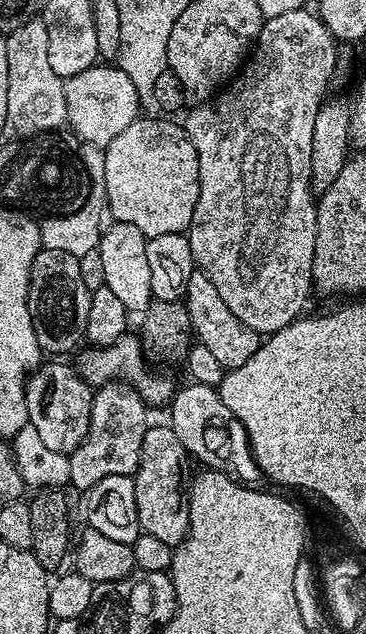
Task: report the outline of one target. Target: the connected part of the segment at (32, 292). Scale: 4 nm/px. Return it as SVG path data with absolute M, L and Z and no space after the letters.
M42 247L35 255L29 272L29 314L33 320L39 347L46 354L53 353L49 355L65 355L61 353L69 353L77 344L82 344L92 302L93 293L83 283L80 257L67 255L67 251L55 251Z

